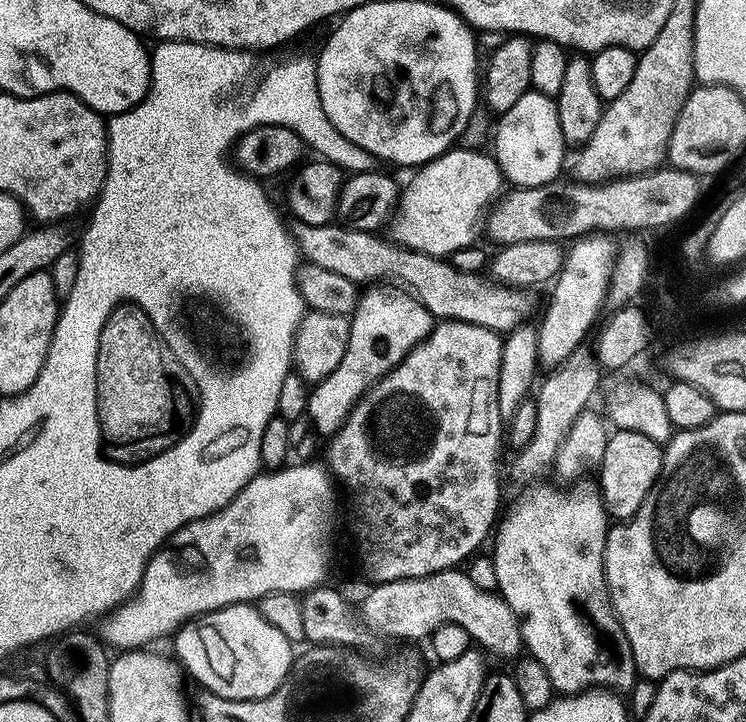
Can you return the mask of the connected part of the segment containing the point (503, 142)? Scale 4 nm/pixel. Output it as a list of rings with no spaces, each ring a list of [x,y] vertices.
[[[529,90],[497,120],[500,121],[496,124],[494,159],[509,185],[516,188],[540,187],[560,176],[566,145],[562,138],[562,126],[558,126],[558,110],[553,97]]]

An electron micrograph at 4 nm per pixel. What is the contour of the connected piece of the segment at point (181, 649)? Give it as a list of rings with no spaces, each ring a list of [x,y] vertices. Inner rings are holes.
[[[251,603],[231,604],[189,620],[175,633],[175,640],[174,656],[183,671],[191,679],[193,676],[201,689],[224,700],[261,700],[274,694],[294,663],[293,641],[270,626],[259,607]]]

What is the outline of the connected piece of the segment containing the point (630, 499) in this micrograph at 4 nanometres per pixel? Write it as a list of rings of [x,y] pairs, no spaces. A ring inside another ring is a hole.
[[[616,430],[609,435],[606,450],[598,465],[600,471],[598,487],[604,500],[604,508],[613,521],[631,520],[638,506],[642,506],[642,502],[656,484],[663,461],[664,453],[661,445],[646,438],[646,434],[638,434],[634,430]]]

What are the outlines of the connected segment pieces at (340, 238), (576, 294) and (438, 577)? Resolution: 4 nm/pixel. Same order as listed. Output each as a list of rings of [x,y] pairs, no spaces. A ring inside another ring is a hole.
[[[296,222],[290,231],[307,263],[342,274],[342,278],[350,278],[358,286],[371,286],[377,282],[397,285],[411,292],[437,321],[461,320],[488,328],[491,332],[507,334],[531,321],[528,319],[536,308],[536,300],[529,289],[509,288],[487,275],[463,272],[447,259],[412,252],[376,232],[363,232],[340,222],[322,226]]]
[[[589,234],[581,236],[567,249],[564,269],[551,285],[552,298],[548,302],[548,309],[544,312],[544,321],[538,324],[536,337],[538,338],[538,354],[540,363],[545,369],[555,370],[565,364],[576,349],[585,343],[592,323],[600,316],[600,307],[605,307],[608,298],[608,283],[612,280],[612,267],[616,264],[618,244],[611,240],[608,234]]]
[[[460,568],[438,571],[432,575],[418,579],[399,579],[398,582],[388,582],[373,585],[370,592],[363,598],[358,606],[358,614],[363,623],[372,633],[384,634],[390,638],[402,638],[404,640],[427,639],[438,626],[452,624],[462,626],[473,638],[473,641],[485,651],[494,653],[510,660],[517,659],[523,651],[521,638],[520,619],[511,610],[503,596],[496,592],[481,590],[474,585],[467,571]]]

